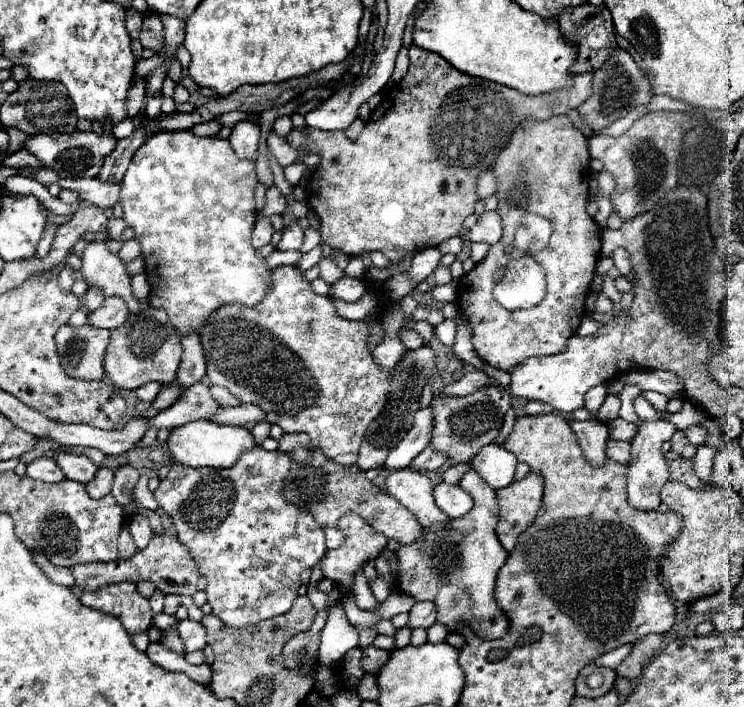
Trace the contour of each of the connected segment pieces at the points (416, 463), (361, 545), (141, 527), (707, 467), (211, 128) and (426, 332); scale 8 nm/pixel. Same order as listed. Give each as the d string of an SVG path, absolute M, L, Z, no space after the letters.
M425 448L413 462L411 462L411 468L413 470L421 470L421 472L433 472L437 470L439 466L443 466L447 462L447 456L435 448Z
M347 512L343 516L343 520L339 520L337 524L337 530L343 534L345 542L335 548L335 550L329 550L325 552L325 558L321 562L321 568L323 568L323 576L325 578L331 578L337 588L351 588L353 586L353 578L355 578L355 572L363 570L367 562L375 560L385 548L387 548L387 538L379 532L375 532L375 528L371 528L359 514L355 512Z
M131 516L131 522L129 522L129 532L131 532L133 540L135 540L137 550L143 550L143 548L149 544L151 536L153 536L151 526L147 524L147 520L143 520L143 516Z
M699 446L697 448L697 454L695 454L695 460L693 460L693 466L695 466L695 472L697 472L697 476L705 482L705 484L709 484L709 486L713 486L711 484L711 480L709 480L709 476L711 476L711 466L713 466L713 456L715 456L715 448L711 448L711 446Z
M211 120L211 122L205 122L205 124L197 124L191 132L195 132L197 136L215 136L219 130L221 130L221 124Z
M408 318L405 321L405 326L413 328L417 331L425 343L430 342L435 335L435 327L426 321L414 321Z

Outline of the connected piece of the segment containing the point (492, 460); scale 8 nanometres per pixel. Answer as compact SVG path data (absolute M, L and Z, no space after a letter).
M487 444L473 458L471 466L483 476L483 480L491 488L499 490L513 482L517 458L513 456L513 452L505 450L501 444Z

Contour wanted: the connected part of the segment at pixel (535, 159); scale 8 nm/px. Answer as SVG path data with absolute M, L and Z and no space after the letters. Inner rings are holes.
M551 116L547 120L523 120L491 166L497 180L497 212L503 218L503 238L489 248L485 260L461 278L457 304L471 320L477 354L495 368L511 370L531 356L563 352L585 316L585 300L591 292L589 286L601 250L601 228L585 210L589 200L589 158L583 132L567 116ZM529 212L541 214L553 224L549 248L535 254L535 260L547 270L547 294L529 310L509 312L495 302L493 288L501 282L507 260L515 256L513 236L523 214Z

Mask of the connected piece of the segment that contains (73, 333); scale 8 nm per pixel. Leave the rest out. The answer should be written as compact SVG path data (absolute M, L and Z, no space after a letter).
M61 326L55 334L57 352L61 356L61 366L71 378L79 380L103 380L103 356L109 344L109 330L95 326Z

